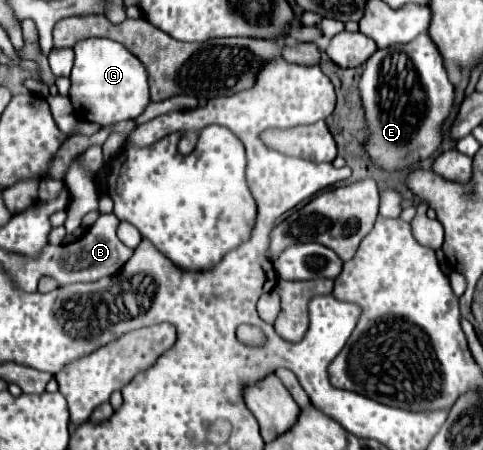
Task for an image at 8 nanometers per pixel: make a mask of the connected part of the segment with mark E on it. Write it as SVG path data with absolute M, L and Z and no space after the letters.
M423 32L407 44L377 50L363 66L359 90L371 132L365 148L381 168L401 170L437 150L441 124L453 104L453 86L429 34Z

